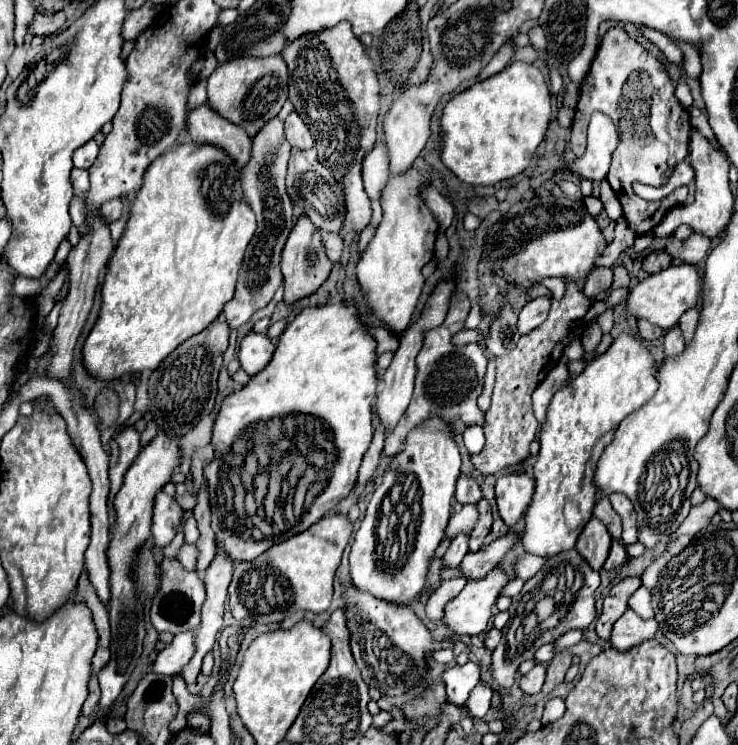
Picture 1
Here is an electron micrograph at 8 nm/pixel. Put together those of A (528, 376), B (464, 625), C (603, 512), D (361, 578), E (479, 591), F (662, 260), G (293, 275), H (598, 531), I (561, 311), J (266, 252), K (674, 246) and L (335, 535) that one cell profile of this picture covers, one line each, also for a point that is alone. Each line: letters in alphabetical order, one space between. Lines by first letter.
A I
B E
C
D
F
G
H
J
K
L

